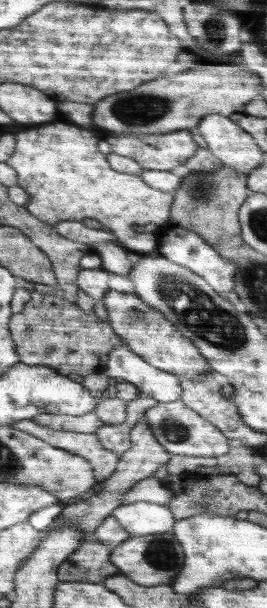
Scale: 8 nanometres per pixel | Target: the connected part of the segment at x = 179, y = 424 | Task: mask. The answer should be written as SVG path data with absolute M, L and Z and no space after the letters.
M180 398L175 402L157 403L145 412L144 419L155 440L172 455L217 457L229 452L229 439L216 426L189 408Z

